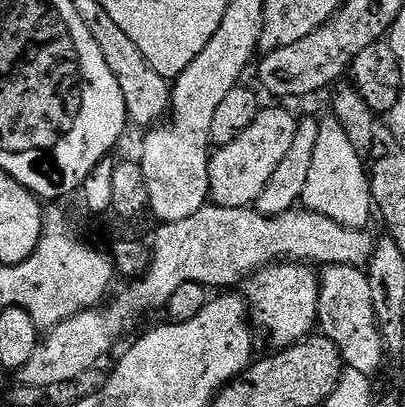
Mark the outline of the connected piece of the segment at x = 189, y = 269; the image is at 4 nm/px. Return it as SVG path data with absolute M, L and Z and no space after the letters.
M207 204L200 212L188 216L188 220L167 222L157 228L159 230L154 234L150 266L146 273L131 281L129 283L131 286L127 290L120 291L118 295L115 293L105 304L93 310L81 310L76 316L49 327L41 335L36 352L32 352L32 358L16 371L16 378L26 386L62 386L65 382L76 381L81 374L88 373L141 320L142 314L165 307L172 292L176 292L180 284L195 282L207 288L213 286L234 288L263 266L279 260L307 260L312 264L350 265L362 268L369 263L376 245L375 235L370 235L369 229L348 228L328 216L305 208L293 208L280 215L264 215L258 209L248 206L224 208Z

